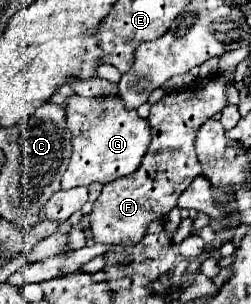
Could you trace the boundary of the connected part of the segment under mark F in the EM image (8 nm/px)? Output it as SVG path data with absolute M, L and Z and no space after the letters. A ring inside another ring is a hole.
M214 75L204 85L196 85L184 91L166 93L156 105L150 107L148 123L152 127L152 143L144 161L132 177L122 177L104 185L102 195L94 203L94 211L88 215L94 241L108 245L136 245L148 231L148 225L162 219L170 209L176 207L180 193L198 177L200 161L196 159L194 139L210 117L220 113L228 105L228 87L234 79Z

